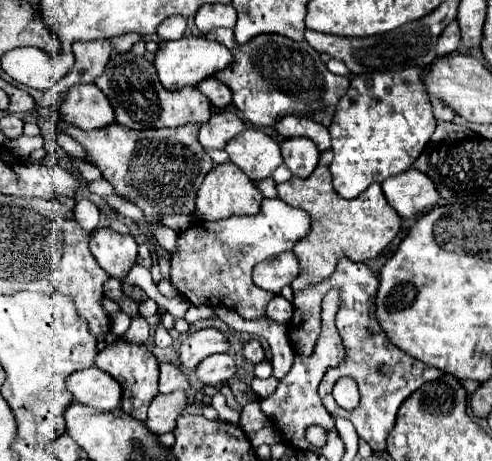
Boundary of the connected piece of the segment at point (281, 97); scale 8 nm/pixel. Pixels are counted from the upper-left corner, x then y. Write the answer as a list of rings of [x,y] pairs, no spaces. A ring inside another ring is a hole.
[[[214,29],[214,31],[206,33],[204,37],[210,39],[210,41],[216,41],[216,43],[222,43],[232,53],[234,61],[226,69],[216,71],[214,77],[230,87],[232,101],[234,101],[236,109],[250,123],[254,123],[256,127],[272,127],[282,115],[292,113],[292,115],[298,115],[298,117],[314,119],[314,121],[322,123],[324,127],[330,127],[336,103],[348,91],[350,79],[330,73],[326,63],[320,59],[320,53],[316,53],[306,41],[294,41],[294,39],[288,39],[288,37],[282,37],[282,35],[262,33],[262,35],[252,37],[248,43],[238,45],[238,43],[234,43],[234,31],[232,29]]]

